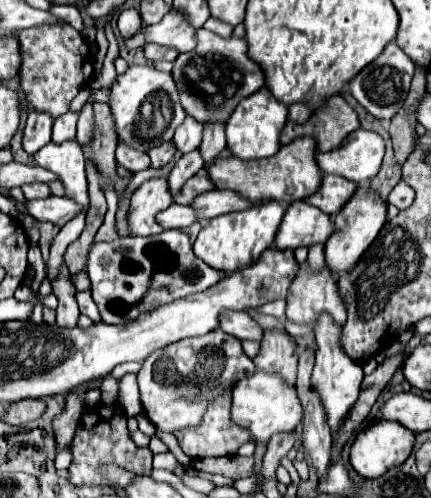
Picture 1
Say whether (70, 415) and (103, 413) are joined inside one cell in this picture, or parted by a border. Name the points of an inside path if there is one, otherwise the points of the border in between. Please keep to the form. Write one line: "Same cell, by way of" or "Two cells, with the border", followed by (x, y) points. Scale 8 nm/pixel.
Two cells, with the border (69, 448), (70, 444), (72, 443), (76, 428), (79, 426), (83, 413)

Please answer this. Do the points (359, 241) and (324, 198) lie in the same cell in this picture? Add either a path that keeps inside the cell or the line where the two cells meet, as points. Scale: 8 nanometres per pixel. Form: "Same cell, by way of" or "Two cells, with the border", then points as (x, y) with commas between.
Two cells, with the border (334, 216), (344, 209), (344, 206), (354, 196), (356, 190), (359, 190), (360, 184)

